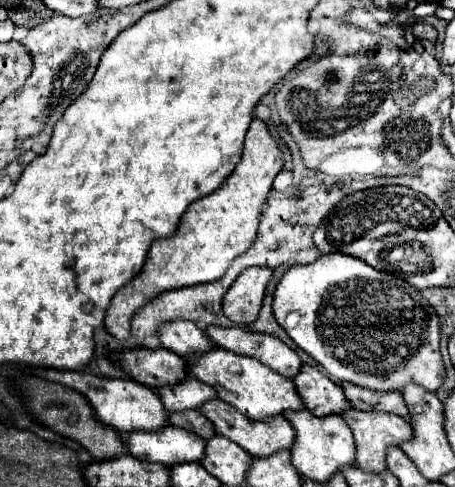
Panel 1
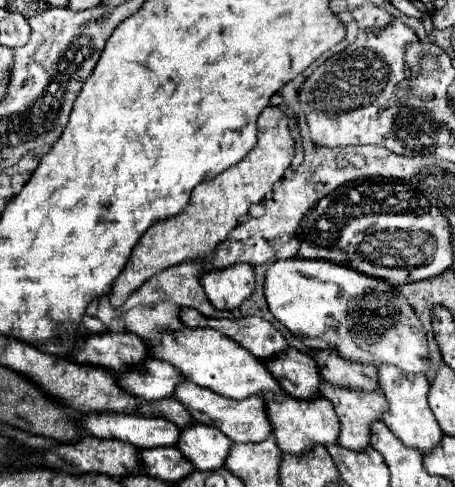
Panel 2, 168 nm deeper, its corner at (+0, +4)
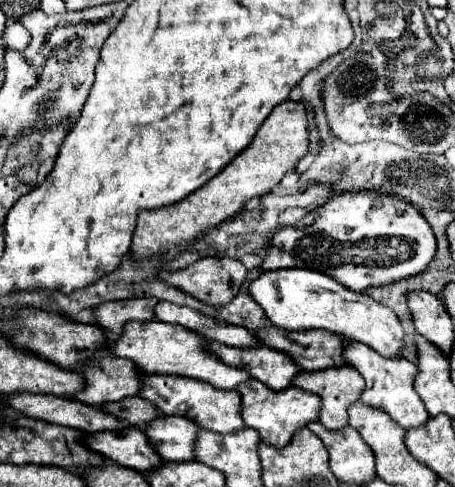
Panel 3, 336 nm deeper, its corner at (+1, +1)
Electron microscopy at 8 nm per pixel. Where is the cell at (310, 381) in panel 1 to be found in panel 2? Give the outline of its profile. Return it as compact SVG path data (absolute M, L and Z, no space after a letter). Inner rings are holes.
M288 348L284 354L266 362L266 366L290 396L298 400L314 400L320 396L320 384L324 380L312 356Z

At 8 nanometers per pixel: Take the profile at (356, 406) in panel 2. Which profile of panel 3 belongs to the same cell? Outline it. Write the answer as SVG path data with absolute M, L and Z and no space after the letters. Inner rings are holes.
M329 367L327 371L299 371L295 387L317 393L323 399L319 423L337 431L347 425L347 407L361 399L363 377L353 367Z

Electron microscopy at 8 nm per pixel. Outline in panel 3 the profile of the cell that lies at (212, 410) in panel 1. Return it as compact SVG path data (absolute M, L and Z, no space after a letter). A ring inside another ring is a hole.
M147 375L147 383L139 393L143 399L151 401L163 415L181 415L199 423L203 429L217 433L233 433L245 427L241 419L241 397L237 391L219 391L209 383L199 379L179 379L177 375Z

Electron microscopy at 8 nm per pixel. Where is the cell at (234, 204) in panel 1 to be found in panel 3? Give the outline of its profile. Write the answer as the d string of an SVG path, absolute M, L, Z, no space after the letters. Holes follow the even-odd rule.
M291 99L279 103L263 121L253 141L219 175L215 175L211 181L207 181L203 187L199 187L179 203L139 211L131 243L131 257L143 259L157 253L167 259L175 257L175 253L183 251L205 231L221 225L225 219L239 213L249 199L271 191L283 179L283 175L299 163L299 159L307 153L307 147L309 125L305 105Z

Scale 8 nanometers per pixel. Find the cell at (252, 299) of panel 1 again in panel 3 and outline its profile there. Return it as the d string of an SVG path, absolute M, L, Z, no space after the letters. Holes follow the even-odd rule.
M205 257L205 259L195 261L191 267L185 267L179 271L157 271L155 273L155 277L163 279L163 283L167 283L175 289L181 289L181 291L189 293L191 297L195 297L207 305L213 305L213 307L227 305L239 293L239 287L243 285L245 275L247 275L245 265L241 261L229 259L229 257Z

